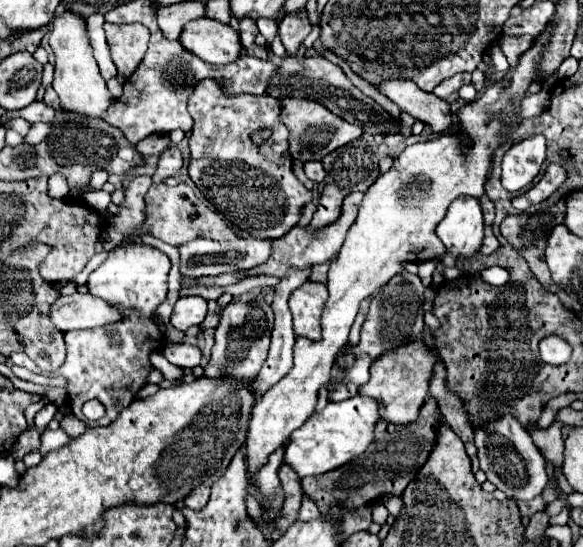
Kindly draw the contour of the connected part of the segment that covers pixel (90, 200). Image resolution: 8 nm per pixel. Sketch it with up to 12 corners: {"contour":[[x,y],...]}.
{"contour":[[87,191],[83,201],[95,211],[105,211],[111,195],[105,191]]}

